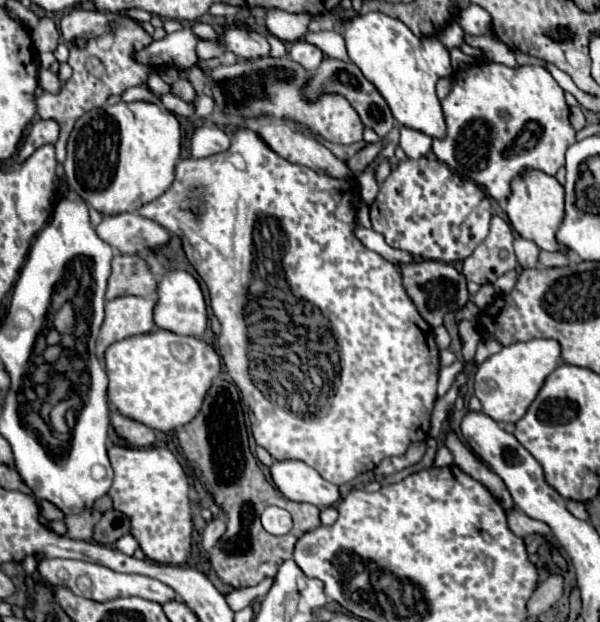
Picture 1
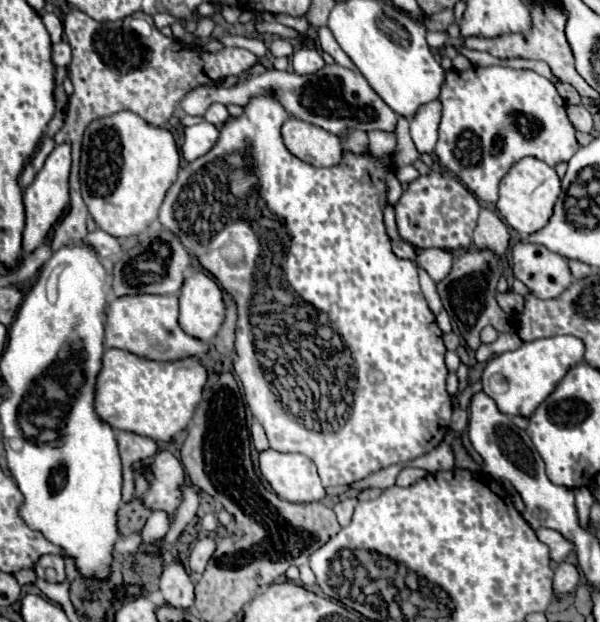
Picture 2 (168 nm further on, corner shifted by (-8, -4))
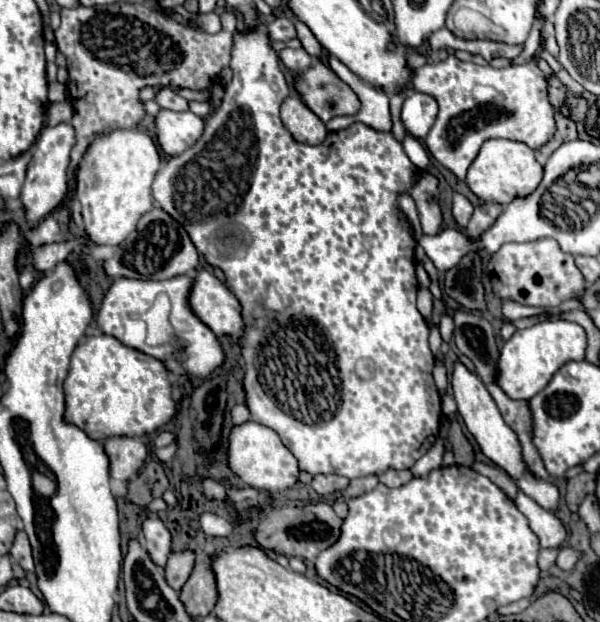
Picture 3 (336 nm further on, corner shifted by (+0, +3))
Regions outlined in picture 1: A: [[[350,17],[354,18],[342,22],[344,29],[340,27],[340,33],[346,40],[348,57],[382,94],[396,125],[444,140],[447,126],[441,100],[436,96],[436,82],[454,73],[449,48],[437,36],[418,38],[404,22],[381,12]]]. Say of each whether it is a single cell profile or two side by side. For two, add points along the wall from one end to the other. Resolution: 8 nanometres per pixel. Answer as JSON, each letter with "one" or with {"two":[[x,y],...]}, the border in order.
{"A":"one"}

